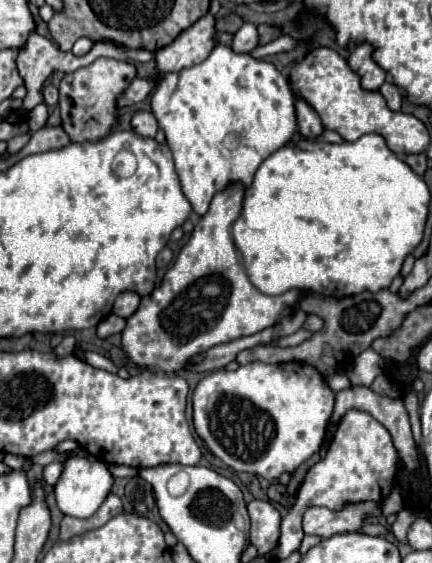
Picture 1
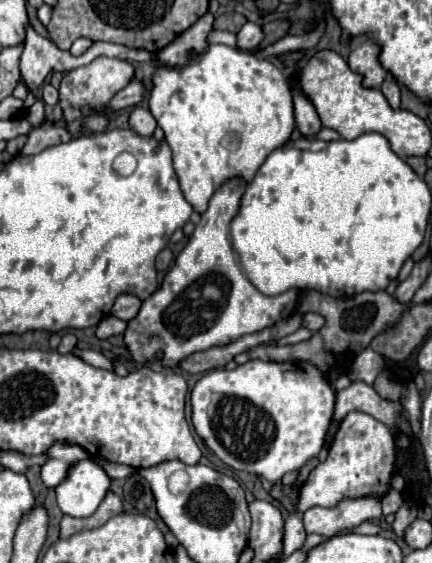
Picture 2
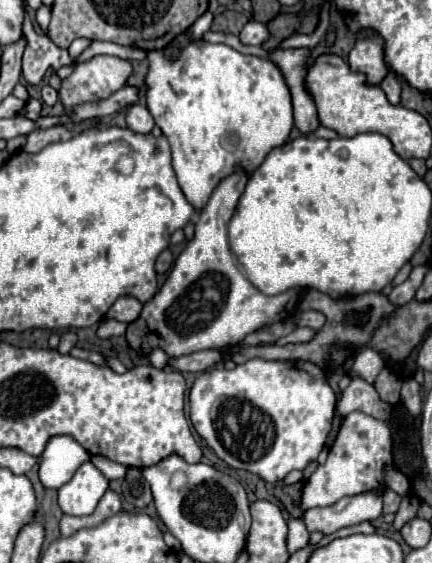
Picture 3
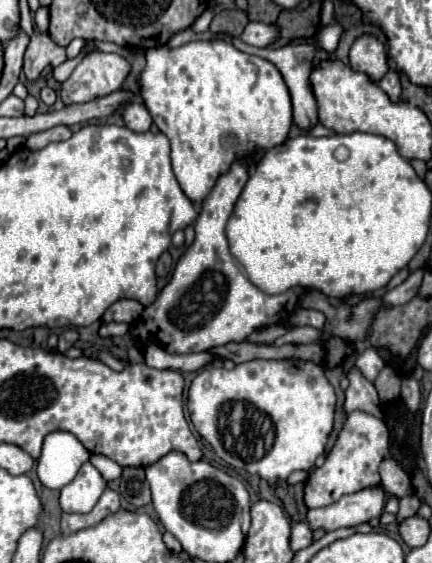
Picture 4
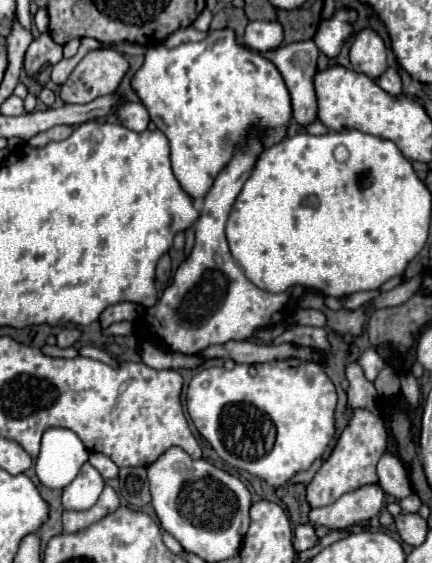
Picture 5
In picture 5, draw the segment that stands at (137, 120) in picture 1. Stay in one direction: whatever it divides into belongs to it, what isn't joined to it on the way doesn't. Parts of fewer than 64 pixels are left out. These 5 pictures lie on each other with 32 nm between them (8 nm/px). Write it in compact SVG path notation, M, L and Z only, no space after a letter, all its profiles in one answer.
M122 102L118 106L118 120L122 126L134 132L144 132L148 128L150 116L140 102Z

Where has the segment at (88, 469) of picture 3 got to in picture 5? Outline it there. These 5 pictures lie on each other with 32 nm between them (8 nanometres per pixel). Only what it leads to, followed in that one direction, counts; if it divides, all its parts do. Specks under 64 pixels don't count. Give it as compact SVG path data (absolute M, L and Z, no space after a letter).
M88 462L80 468L78 476L64 488L62 506L64 510L88 510L96 504L104 488L104 478Z

